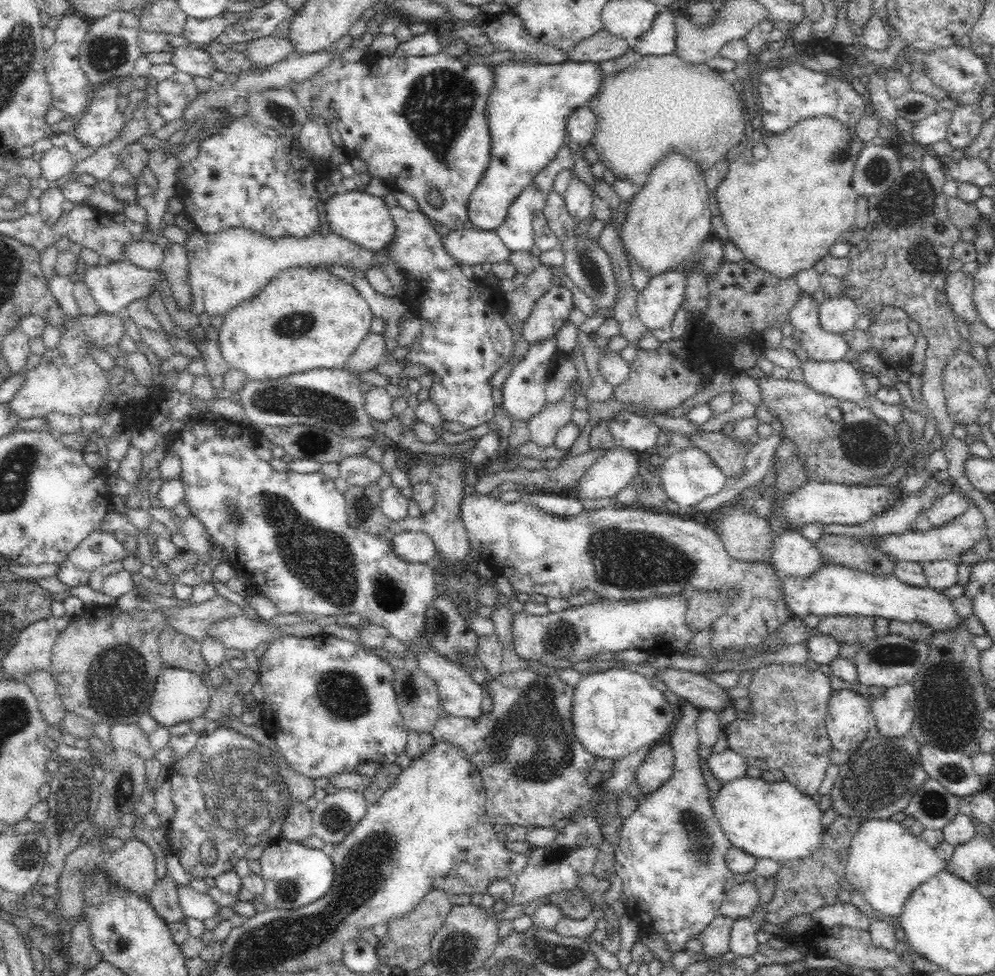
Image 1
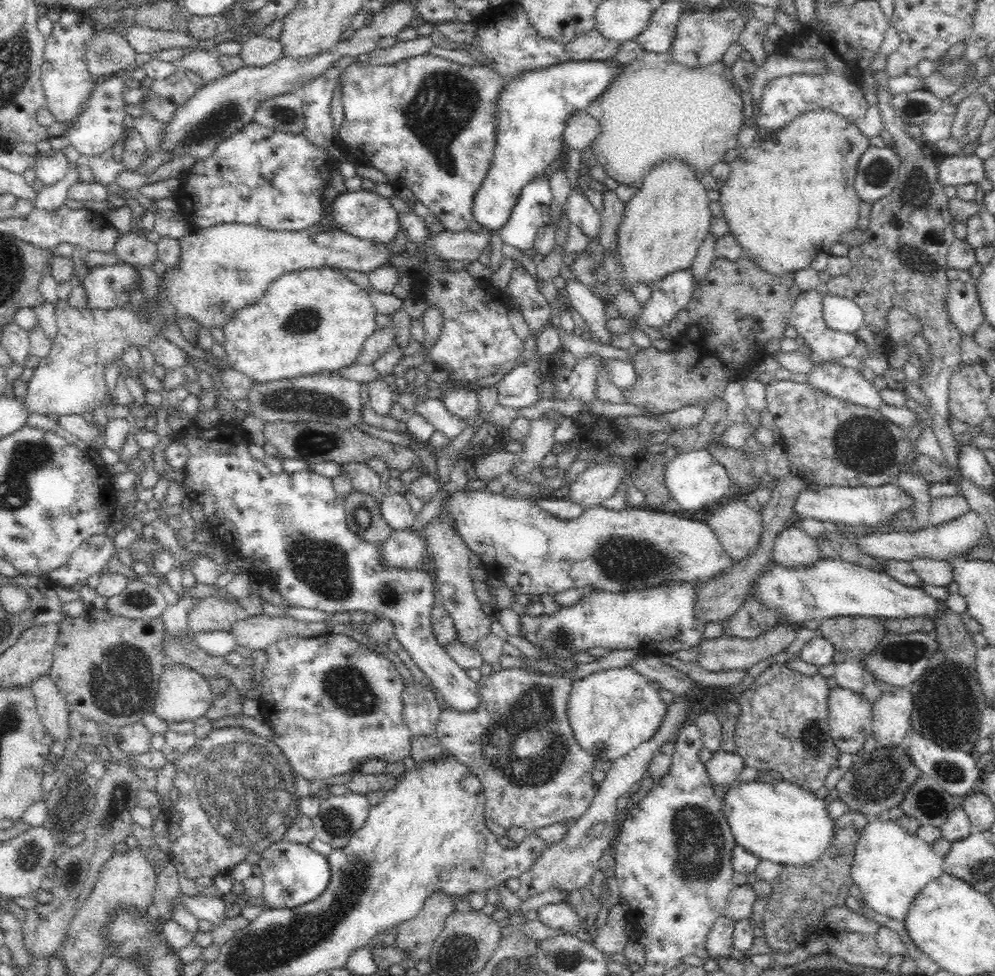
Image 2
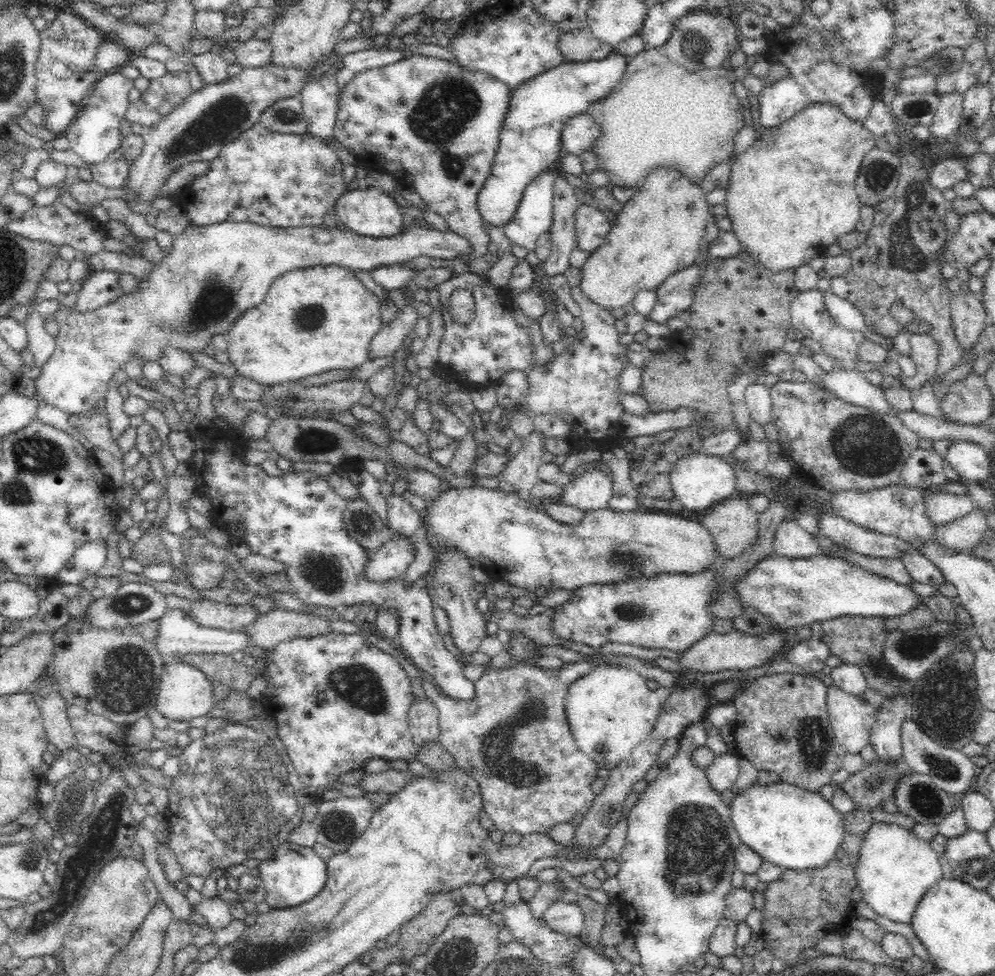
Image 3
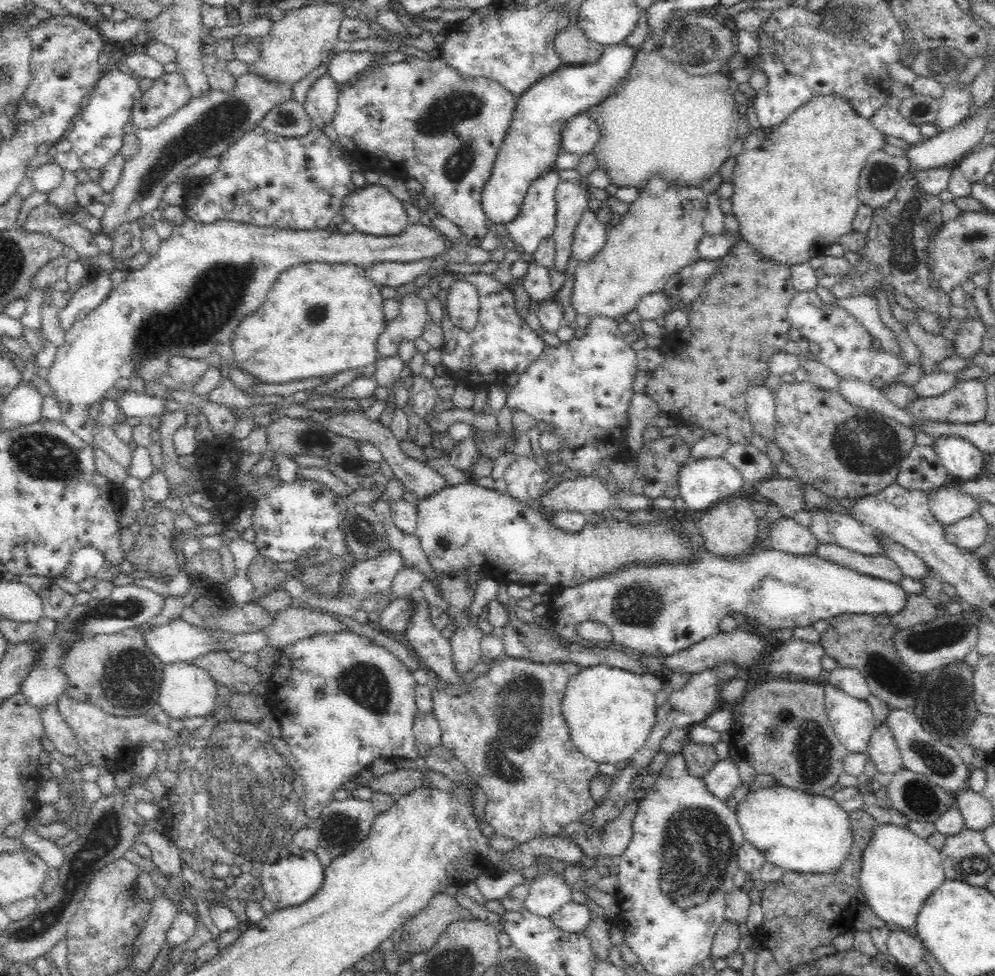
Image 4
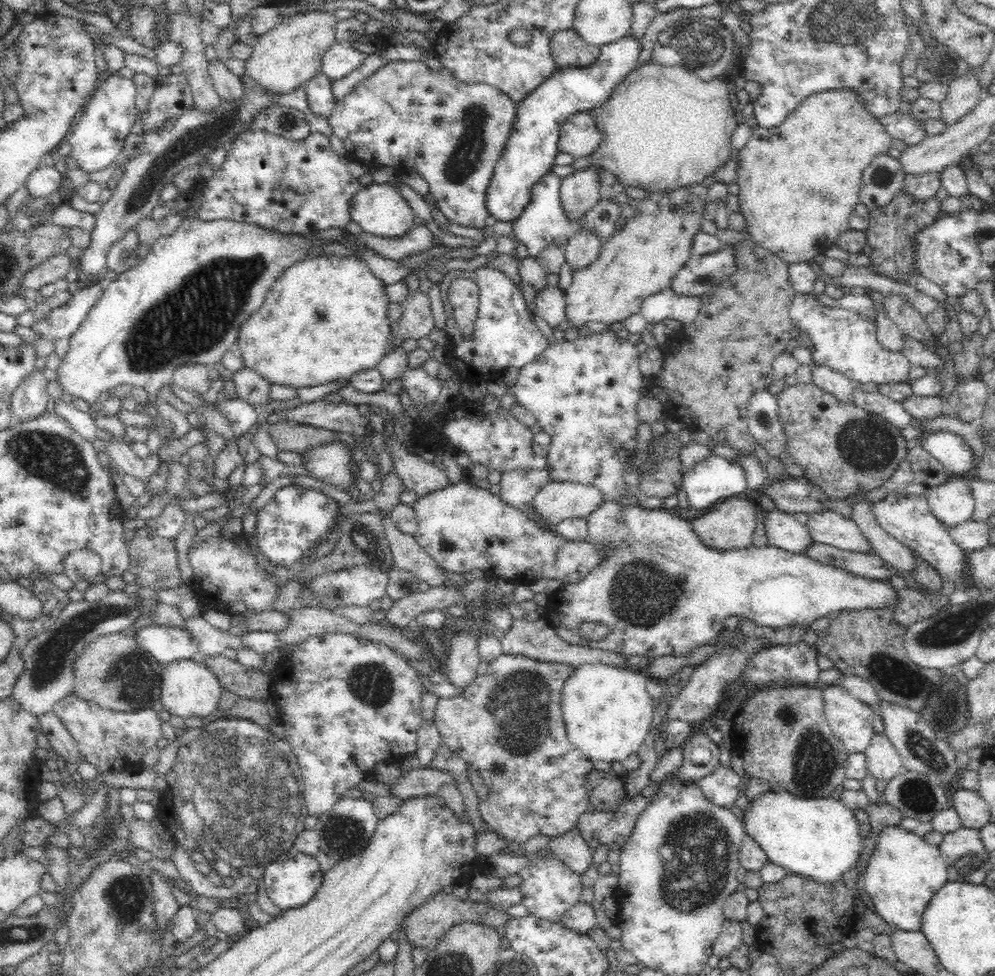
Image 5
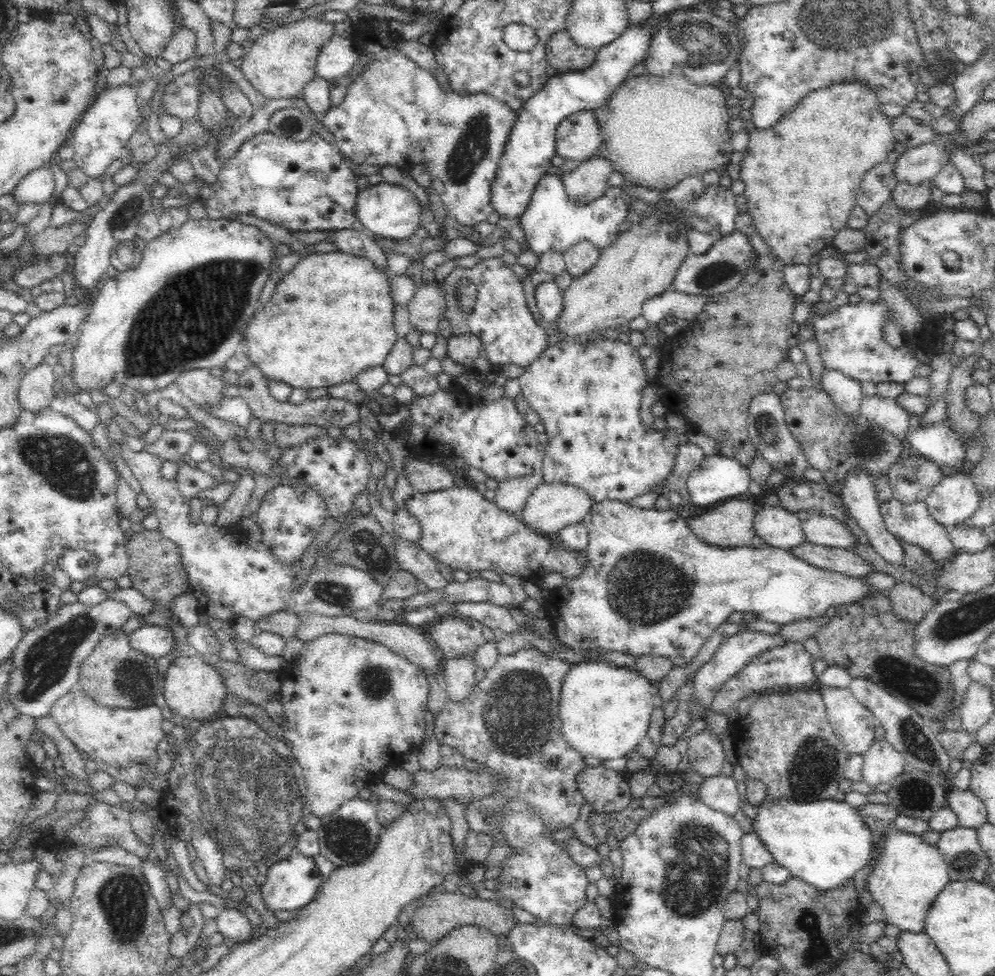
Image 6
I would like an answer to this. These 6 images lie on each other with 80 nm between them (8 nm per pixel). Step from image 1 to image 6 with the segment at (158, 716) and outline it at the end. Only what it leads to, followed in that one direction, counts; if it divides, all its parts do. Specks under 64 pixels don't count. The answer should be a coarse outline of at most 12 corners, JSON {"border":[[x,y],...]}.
{"border":[[201,655],[173,660],[164,698],[175,715],[214,718],[227,698]]}

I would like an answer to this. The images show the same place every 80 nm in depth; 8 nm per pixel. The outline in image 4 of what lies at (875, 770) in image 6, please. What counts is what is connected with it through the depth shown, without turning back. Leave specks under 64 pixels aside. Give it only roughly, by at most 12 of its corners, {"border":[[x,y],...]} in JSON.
{"border":[[886,722],[874,729],[866,754],[877,772],[903,766]]}

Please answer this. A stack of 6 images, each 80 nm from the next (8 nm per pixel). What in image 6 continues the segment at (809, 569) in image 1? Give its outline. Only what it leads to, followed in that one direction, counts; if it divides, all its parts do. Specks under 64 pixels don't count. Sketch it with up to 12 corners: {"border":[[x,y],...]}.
{"border":[[781,505],[760,507],[754,534],[788,551],[806,541],[798,515]]}

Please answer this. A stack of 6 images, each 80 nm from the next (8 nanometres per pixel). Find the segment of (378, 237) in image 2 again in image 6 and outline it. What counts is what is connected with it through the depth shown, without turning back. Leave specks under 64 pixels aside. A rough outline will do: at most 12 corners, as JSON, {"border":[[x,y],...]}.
{"border":[[386,181],[358,193],[365,232],[410,240],[424,220],[412,191]]}

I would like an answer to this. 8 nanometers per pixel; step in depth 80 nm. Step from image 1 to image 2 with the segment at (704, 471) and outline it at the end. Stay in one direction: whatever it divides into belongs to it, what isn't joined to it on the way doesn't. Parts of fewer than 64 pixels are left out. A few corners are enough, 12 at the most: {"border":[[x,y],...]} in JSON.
{"border":[[708,450],[667,461],[666,487],[684,510],[715,506],[733,483]]}

